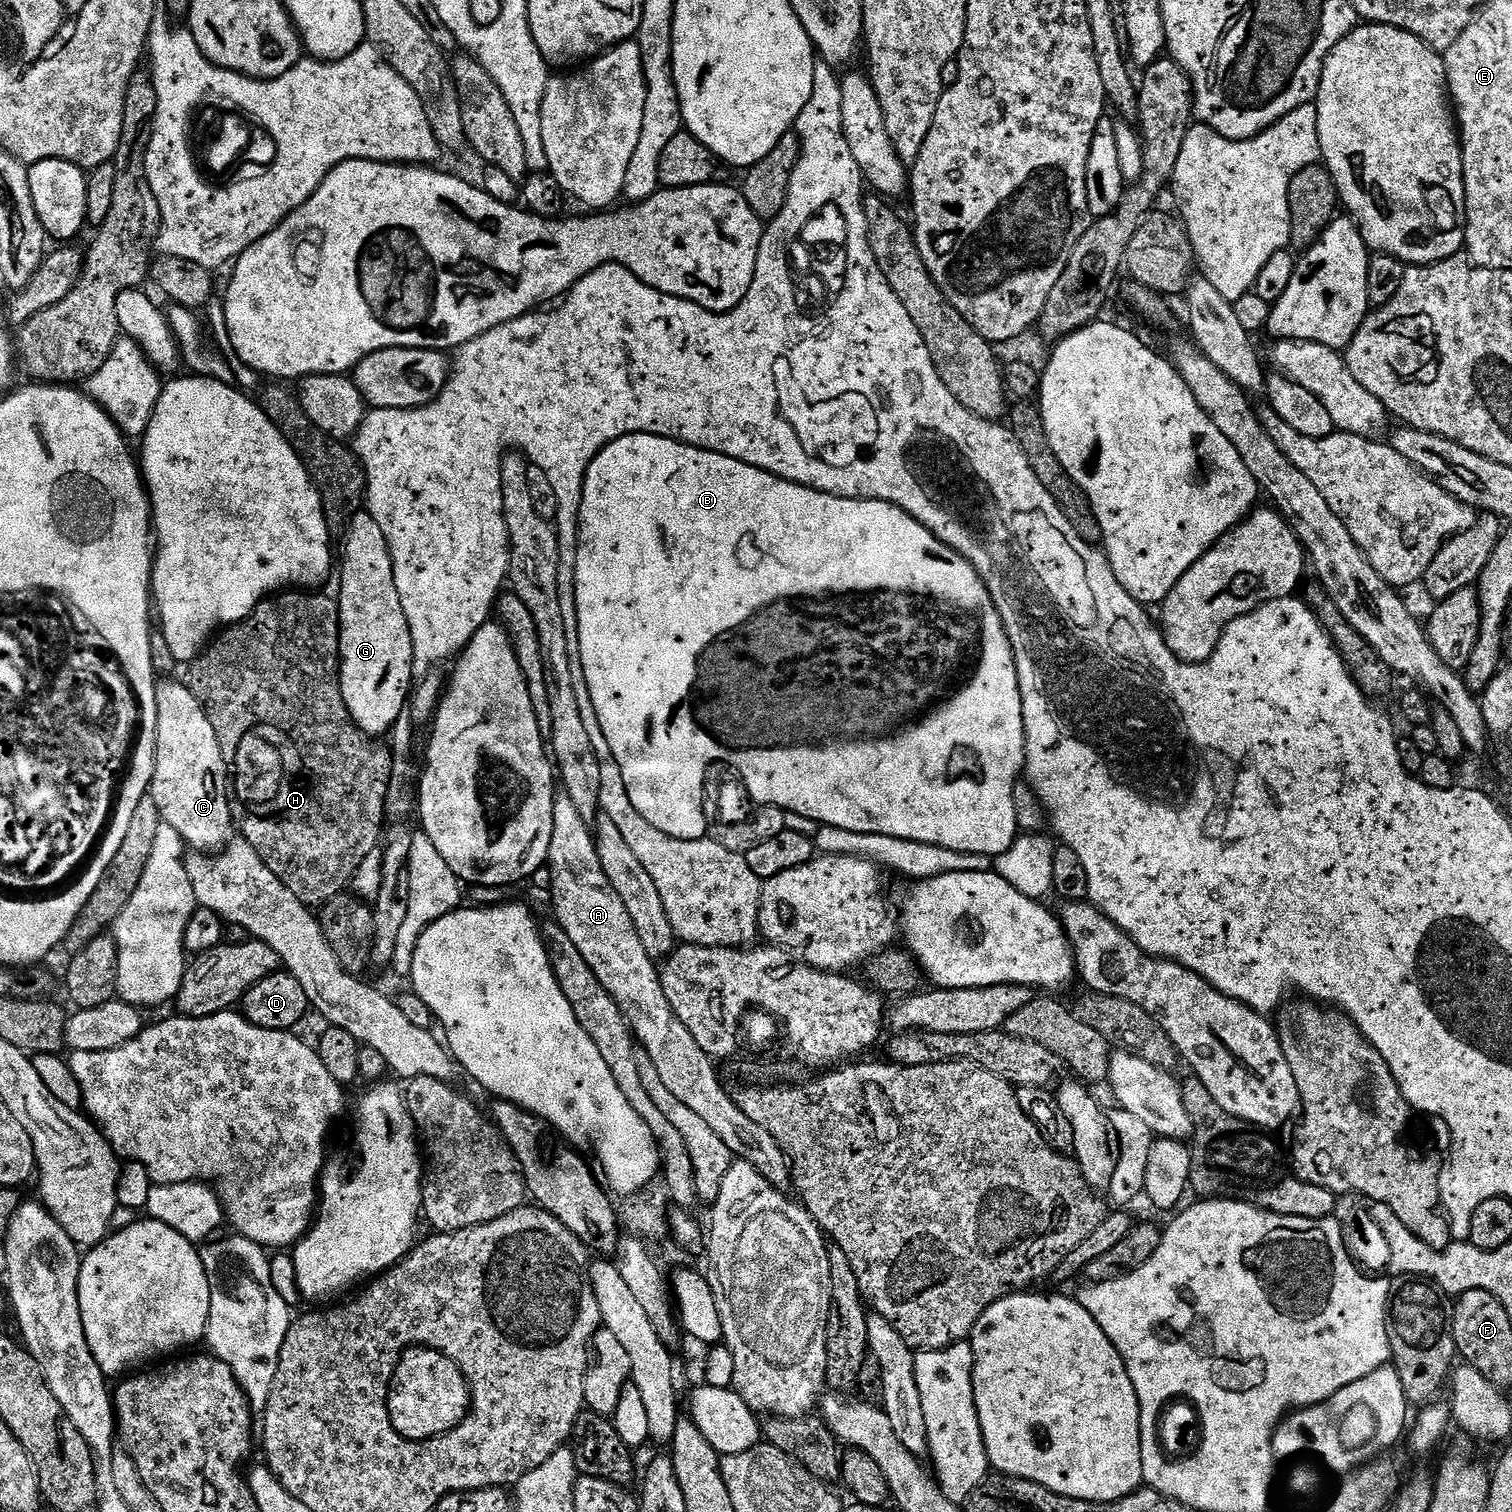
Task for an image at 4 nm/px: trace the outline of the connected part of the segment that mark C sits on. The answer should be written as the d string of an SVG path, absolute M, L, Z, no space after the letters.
M176 678L157 683L156 713L156 765L150 794L158 802L161 821L174 826L189 849L215 854L234 836L230 769L224 761L218 734L214 734L214 726L210 726L210 718L198 698L194 698L191 687L179 684Z

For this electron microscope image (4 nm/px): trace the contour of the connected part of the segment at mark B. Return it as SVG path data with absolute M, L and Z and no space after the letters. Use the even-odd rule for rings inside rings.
M635 432L635 433L634 433L634 434L630 434L630 435L629 435L629 436L623 436L623 437L622 437L622 438L618 438L618 439L617 439L617 440L615 440L615 441L614 441L614 442L610 442L610 443L609 443L609 444L607 444L607 445L606 445L606 447L604 447L604 448L603 448L603 449L602 449L602 451L600 451L600 453L598 453L598 455L597 455L597 456L596 456L596 457L595 457L595 458L594 458L594 462L590 462L590 466L589 466L589 467L588 467L588 473L587 473L587 474L586 474L586 478L585 478L585 479L584 479L584 497L583 497L583 498L582 498L582 506L581 506L581 507L580 507L580 541L579 541L579 542L578 542L578 562L577 562L577 563L576 563L576 601L577 601L577 602L578 602L578 630L577 630L577 631L576 631L576 635L575 635L575 637L574 637L574 644L575 644L575 647L576 647L576 648L577 648L577 649L578 649L578 664L579 664L579 667L581 667L581 668L583 668L583 670L584 670L584 673L585 673L585 674L586 674L586 686L587 686L587 687L588 687L588 689L589 689L589 690L590 690L590 698L591 698L591 700L592 700L592 701L594 701L594 710L595 710L595 711L596 711L596 712L597 712L597 714L598 714L598 722L599 722L599 723L600 723L600 724L601 724L601 725L602 725L602 734L606 734L606 742L610 742L610 750L611 750L611 751L612 751L612 753L613 753L613 754L614 754L614 758L615 758L615 759L616 759L616 761L617 761L617 762L618 762L618 766L619 766L619 767L620 767L620 769L621 769L621 770L622 770L622 782L626 782L626 794L630 794L630 802L634 802L634 808L635 808L635 809L636 809L636 810L638 810L638 812L639 812L639 813L640 813L640 814L642 814L642 818L646 818L646 822L650 822L650 826L658 826L658 830L662 830L662 834L670 834L670 838L682 838L682 839L683 839L683 840L703 840L703 839L705 839L705 837L707 837L707 836L708 836L708 835L709 835L709 832L708 832L708 816L707 816L707 814L706 814L706 813L704 813L704 771L706 771L706 770L707 770L707 768L708 768L708 767L710 767L710 766L711 766L711 764L716 764L716 763L718 763L718 762L719 762L719 760L725 760L725 762L726 762L726 763L728 763L728 764L737 764L737 766L738 766L738 767L740 767L740 773L738 773L738 776L739 776L739 779L740 779L740 780L741 780L741 781L742 781L742 783L743 783L743 786L744 786L744 788L745 788L745 790L746 790L746 791L747 791L747 792L748 792L748 793L750 793L750 794L751 794L751 795L752 795L752 800L753 800L753 803L754 803L754 804L755 804L755 805L758 805L758 806L771 806L771 807L774 807L774 808L782 808L782 809L784 809L784 811L785 811L785 813L787 813L787 812L793 812L793 813L794 813L794 814L800 814L800 815L805 815L805 816L806 816L806 818L810 818L810 819L814 819L814 820L817 820L817 822L818 822L818 823L819 823L819 824L820 824L820 825L822 825L822 826L823 826L823 825L826 825L826 824L829 824L829 825L830 825L830 826L838 826L838 827L839 827L839 828L841 828L841 829L842 829L842 830L854 830L854 831L855 831L855 832L857 832L857 833L858 833L858 834L886 834L886 835L887 835L887 836L889 836L889 837L890 837L890 838L902 838L902 839L903 839L903 840L909 840L909 841L910 841L910 842L926 842L926 843L927 843L927 844L933 844L933 845L934 845L934 846L942 846L942 847L943 847L943 848L945 848L945 849L946 849L946 850L954 850L954 851L955 851L955 852L965 852L965 853L966 853L966 855L988 855L988 856L991 856L991 857L993 857L993 858L995 858L995 857L997 857L997 856L1000 856L1000 855L1001 855L1001 854L1002 854L1002 853L1003 853L1003 852L1004 852L1004 851L1008 851L1008 850L1010 850L1010 848L1011 848L1011 846L1012 846L1012 844L1013 844L1013 843L1015 843L1015 841L1016 841L1016 840L1017 840L1017 837L1018 837L1018 825L1017 825L1017 823L1016 823L1016 798L1015 798L1015 795L1014 795L1014 793L1015 793L1015 790L1016 790L1016 786L1017 786L1017 783L1018 783L1018 781L1019 781L1019 780L1020 780L1020 779L1021 779L1021 776L1022 776L1022 773L1023 773L1023 770L1024 770L1024 719L1023 719L1023 718L1022 718L1022 694L1021 694L1021 693L1020 693L1020 687L1019 687L1019 686L1018 686L1018 670L1017 670L1017 669L1016 669L1016 662L1015 662L1015 660L1014 660L1014 650L1013 650L1013 649L1012 649L1012 647L1011 647L1011 646L1010 646L1010 638L1009 638L1009 637L1008 637L1008 635L1007 635L1007 634L1006 634L1006 626L1005 626L1005 625L1004 625L1004 623L1003 623L1003 622L1002 622L1002 618L1001 618L1001 617L1000 617L1000 615L999 615L999 614L998 614L998 610L997 610L997 609L996 609L996 606L995 606L995 604L994 604L994 602L993 602L993 601L992 601L992 595L991 595L991 594L990 594L990 590L989 590L989 589L988 589L988 587L986 587L986 585L985 585L985 584L984 584L984 579L982 579L982 578L981 578L981 577L980 577L980 575L979 575L979 574L978 574L978 570L974 570L974 566L973 566L973 565L972 565L972 564L971 564L971 563L970 563L970 562L968 562L968 561L967 561L967 560L966 560L966 558L962 558L962 554L958 554L958 553L957 553L957 552L955 552L955 550L953 550L953 549L952 549L952 548L951 548L951 547L950 547L950 546L946 546L946 542L942 542L942 541L941 541L941 540L940 540L940 539L938 539L938 537L937 537L937 536L935 536L935 535L934 535L934 533L933 533L933 532L931 532L931 531L930 531L930 530L926 530L926 526L922 526L922 525L921 525L921 524L920 524L920 523L918 523L918 522L917 522L917 521L916 521L916 520L915 520L915 519L914 519L914 518L913 518L913 517L912 517L912 516L911 516L911 514L910 514L910 513L908 513L908 512L903 512L903 510L901 510L901 509L900 509L900 508L899 508L899 507L898 507L898 506L894 506L894 505L893 505L893 504L887 504L887 503L886 503L886 502L882 502L882 501L881 501L881 500L848 500L848 499L846 499L846 497L845 497L845 496L831 496L831 495L830 495L830 494L826 494L826 493L825 493L825 492L819 492L819 491L818 491L818 490L814 490L814 489L813 489L813 488L808 488L808 487L806 487L806 485L804 485L804 484L795 484L795 483L794 483L794 482L790 482L790 481L789 481L789 480L783 480L783 479L782 479L782 478L778 478L778 477L777 477L777 476L775 476L775 475L774 475L774 474L770 474L770 473L769 473L769 472L767 472L767 471L766 471L766 470L762 470L762 469L761 469L761 468L759 468L759 467L758 467L758 466L750 466L750 465L749 465L749 464L747 464L747 463L746 463L746 462L742 462L742 461L741 461L741 460L739 460L739 459L738 459L738 458L730 458L730 457L729 457L729 456L727 456L727 455L726 455L726 454L718 454L718 453L717 453L717 452L711 452L711 451L710 451L710 449L708 449L708 448L695 448L695 447L694 447L694 446L690 446L690 445L689 445L689 444L683 444L683 442L681 442L681 441L680 441L680 440L671 440L671 439L670 439L670 438L662 438L662 437L661 437L661 436L655 436L655 435L654 435L654 434L650 434L650 433L649 433L649 432Z

